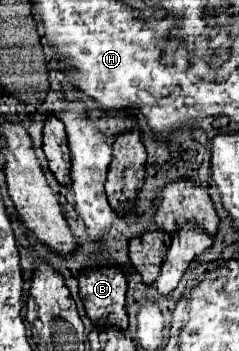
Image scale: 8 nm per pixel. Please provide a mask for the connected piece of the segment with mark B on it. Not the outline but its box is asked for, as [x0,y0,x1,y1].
[79,268,127,330]

